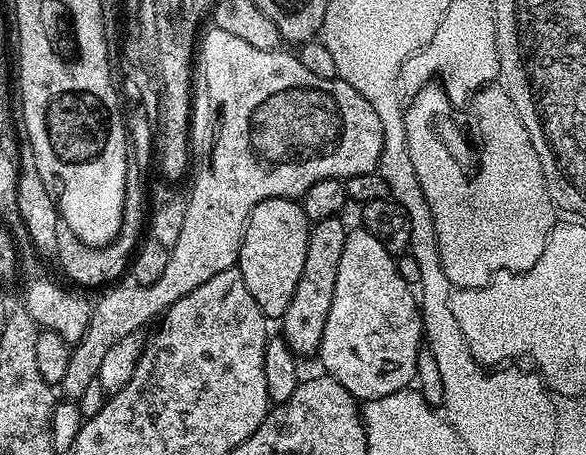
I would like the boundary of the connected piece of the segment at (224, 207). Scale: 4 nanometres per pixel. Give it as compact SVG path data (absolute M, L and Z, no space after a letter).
M209 27L209 30L205 34L203 33L200 34L199 48L195 53L195 92L191 97L191 149L196 156L197 153L201 156L201 166L197 169L197 178L193 181L193 190L188 190L187 193L187 215L183 222L183 228L180 229L179 239L176 240L173 248L170 248L167 267L163 271L163 275L159 275L159 279L155 279L155 283L150 285L117 283L106 288L100 294L102 297L95 301L93 314L87 323L87 331L83 331L83 339L79 339L72 346L67 363L67 375L63 375L59 386L60 392L65 392L62 394L66 398L78 399L83 395L83 391L91 384L91 381L97 379L99 366L103 363L103 358L107 356L107 350L114 343L119 343L119 339L144 330L143 327L148 321L155 320L154 322L156 322L174 303L183 299L183 295L191 295L191 291L195 291L195 287L203 287L203 283L207 283L207 279L219 275L219 271L227 271L236 266L251 211L259 203L263 203L263 199L271 199L272 197L299 199L311 186L319 183L319 179L335 179L336 177L344 179L351 175L363 175L374 172L380 166L385 136L383 135L383 123L379 119L379 115L375 115L375 107L370 98L359 95L359 91L355 91L355 87L351 87L337 77L319 79L319 75L307 71L307 67L303 67L303 63L299 63L299 59L292 52L285 53L286 51L281 49L259 51L259 47L251 47L251 43L246 43L243 39L238 39L236 35L230 35L227 31L216 27Z

